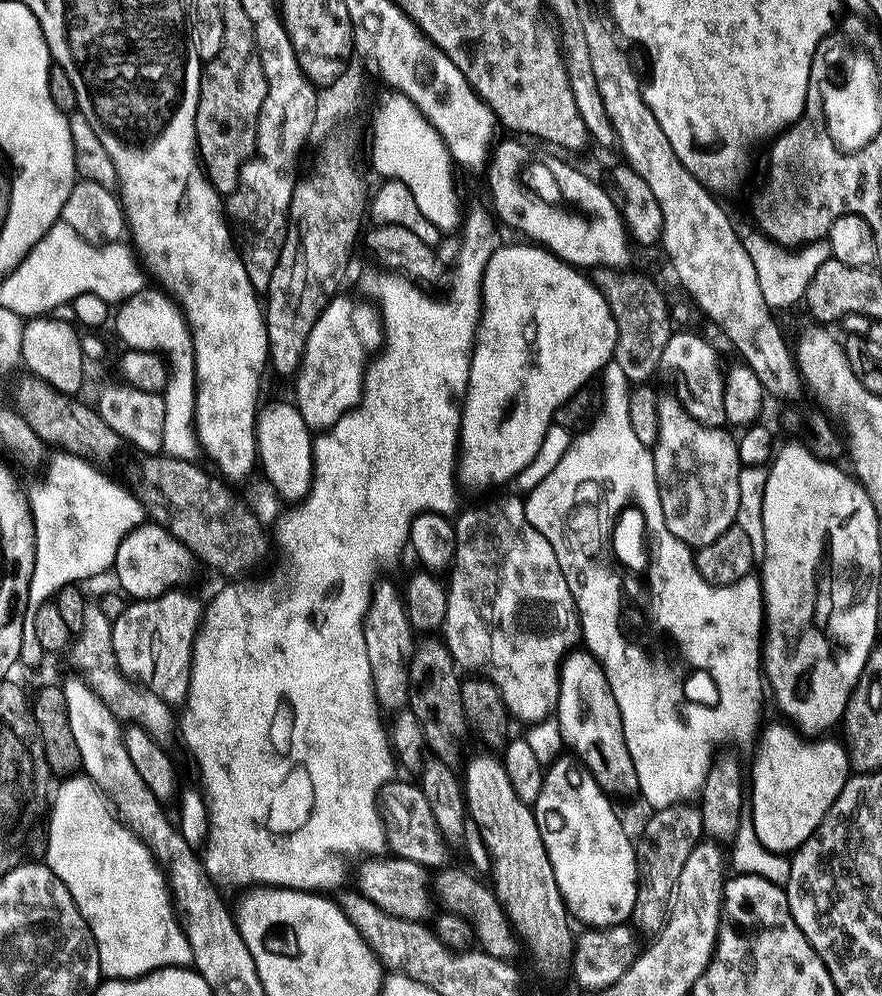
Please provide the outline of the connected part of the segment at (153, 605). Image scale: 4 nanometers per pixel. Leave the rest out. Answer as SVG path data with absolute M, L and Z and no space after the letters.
M163 592L153 600L137 600L121 607L112 621L114 658L127 676L154 690L170 706L188 699L192 648L202 625L202 600L188 592Z

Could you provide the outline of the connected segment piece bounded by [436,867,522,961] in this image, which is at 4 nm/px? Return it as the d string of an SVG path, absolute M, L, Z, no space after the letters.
M460 868L443 869L436 878L436 886L438 889L438 900L447 911L458 913L464 917L473 926L473 935L479 949L488 955L507 961L516 959L520 948L521 941L517 936L515 929L509 922L508 916L504 912L504 908L498 903L495 891L489 886L485 886L479 881L471 871Z

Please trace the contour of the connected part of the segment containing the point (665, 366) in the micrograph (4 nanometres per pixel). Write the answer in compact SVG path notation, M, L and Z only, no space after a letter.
M673 331L666 342L666 350L662 350L660 372L672 379L672 388L691 419L705 428L719 428L725 423L722 406L724 393L722 370L716 366L715 350L702 337L695 336L692 332Z

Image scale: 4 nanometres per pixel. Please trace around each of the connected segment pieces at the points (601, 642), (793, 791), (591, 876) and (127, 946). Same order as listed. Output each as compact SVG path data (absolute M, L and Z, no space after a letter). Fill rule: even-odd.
M609 362L602 370L603 376L604 405L600 411L600 417L589 428L573 435L572 445L566 450L566 454L562 454L562 462L558 462L558 466L554 466L554 470L550 470L550 474L546 474L546 478L542 478L542 482L538 482L538 486L534 486L534 490L530 490L523 497L524 513L530 526L534 526L534 530L538 530L538 534L542 534L542 538L546 538L546 542L550 542L550 546L554 546L554 558L558 558L558 566L562 566L566 586L570 588L570 594L576 603L576 611L580 613L580 635L583 647L591 652L602 666L602 670L606 674L606 682L610 682L614 702L618 702L618 714L622 714L626 750L630 750L630 758L634 764L634 770L638 774L639 799L644 799L649 804L649 809L655 810L691 801L699 793L701 786L704 785L708 768L712 764L714 755L712 740L755 741L757 739L762 728L760 703L763 702L764 696L766 700L766 680L762 675L762 633L766 628L764 595L760 589L760 577L756 574L746 575L733 584L706 582L706 578L702 578L702 574L698 574L696 557L691 548L680 552L680 566L676 566L674 572L666 572L664 580L660 578L660 582L656 580L656 584L652 582L652 566L632 570L632 578L628 582L624 578L620 578L612 566L610 568L606 566L606 560L602 560L602 558L606 558L604 556L606 540L602 540L602 536L604 536L602 532L608 530L606 524L612 524L614 516L620 516L620 514L624 516L626 512L638 512L638 506L646 506L646 508L654 506L660 501L660 487L656 481L652 449L642 446L640 439L634 435L634 425L630 422L630 398L628 397L630 385L626 373L623 372L622 366ZM616 600L628 608L628 610L624 610L624 614L616 614Z
M783 723L772 724L769 728L767 725L759 733L752 768L750 764L750 816L752 812L750 827L754 830L760 845L767 852L775 854L791 854L812 837L826 810L834 806L834 798L838 798L842 786L850 775L850 753L839 739L836 741L809 738L797 731L791 723Z
M561 754L557 756L551 764L545 767L542 790L538 790L538 798L534 805L538 830L542 834L542 842L546 846L546 854L550 858L550 866L554 866L554 878L558 882L558 890L562 894L564 905L568 907L569 917L571 917L573 921L581 920L584 926L592 930L612 928L615 924L628 924L632 919L634 898L636 897L636 845L633 837L628 837L628 832L624 829L624 824L620 821L619 814L612 809L611 803L613 804L613 801L610 799L608 793L600 789L598 782L594 782L590 770L586 770L584 764L581 764L580 761L571 754Z
M73 774L55 785L47 820L48 869L64 883L66 890L70 890L70 898L74 898L94 938L101 977L110 980L135 980L137 976L145 976L156 968L182 968L191 965L190 942L178 919L164 869L157 863L152 851L120 823L105 797L87 776Z

